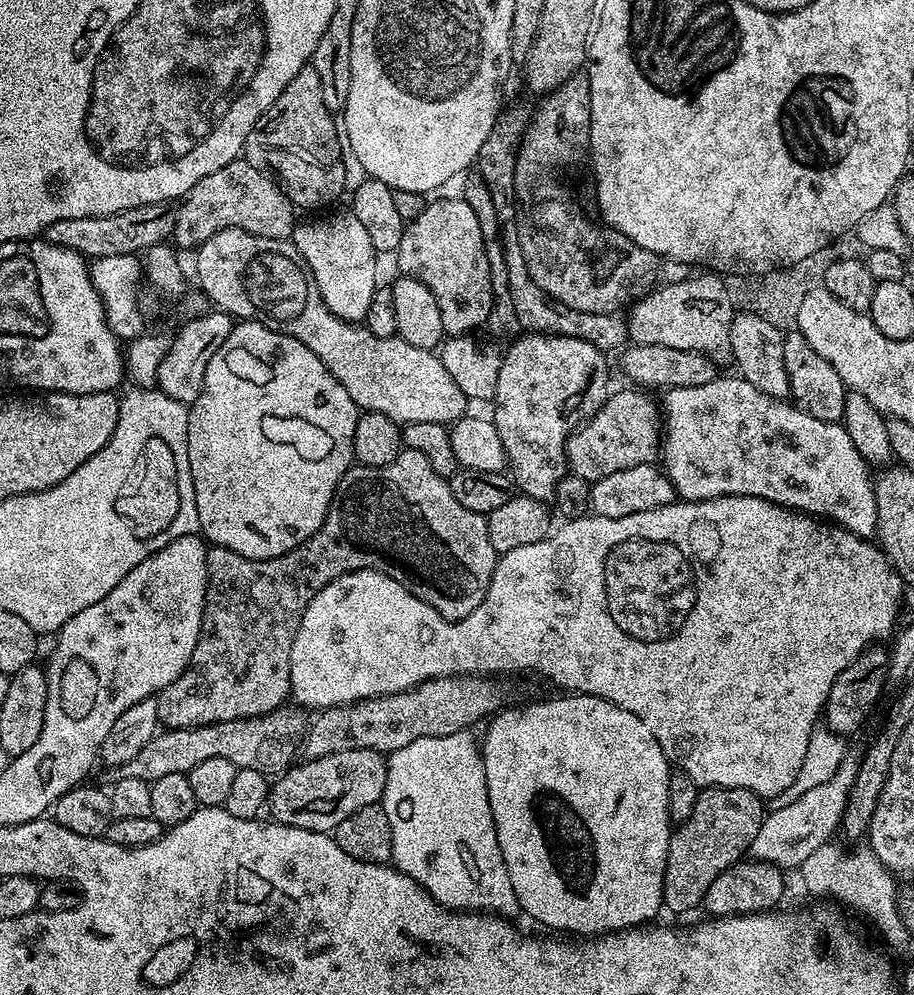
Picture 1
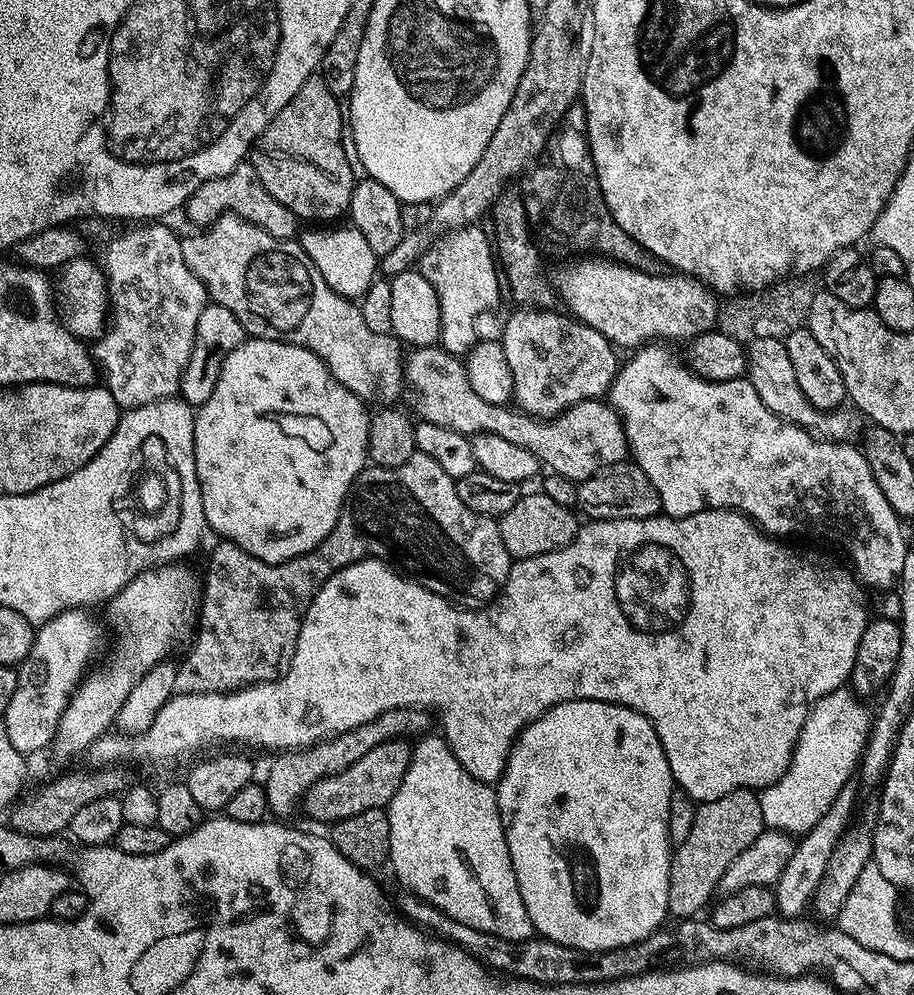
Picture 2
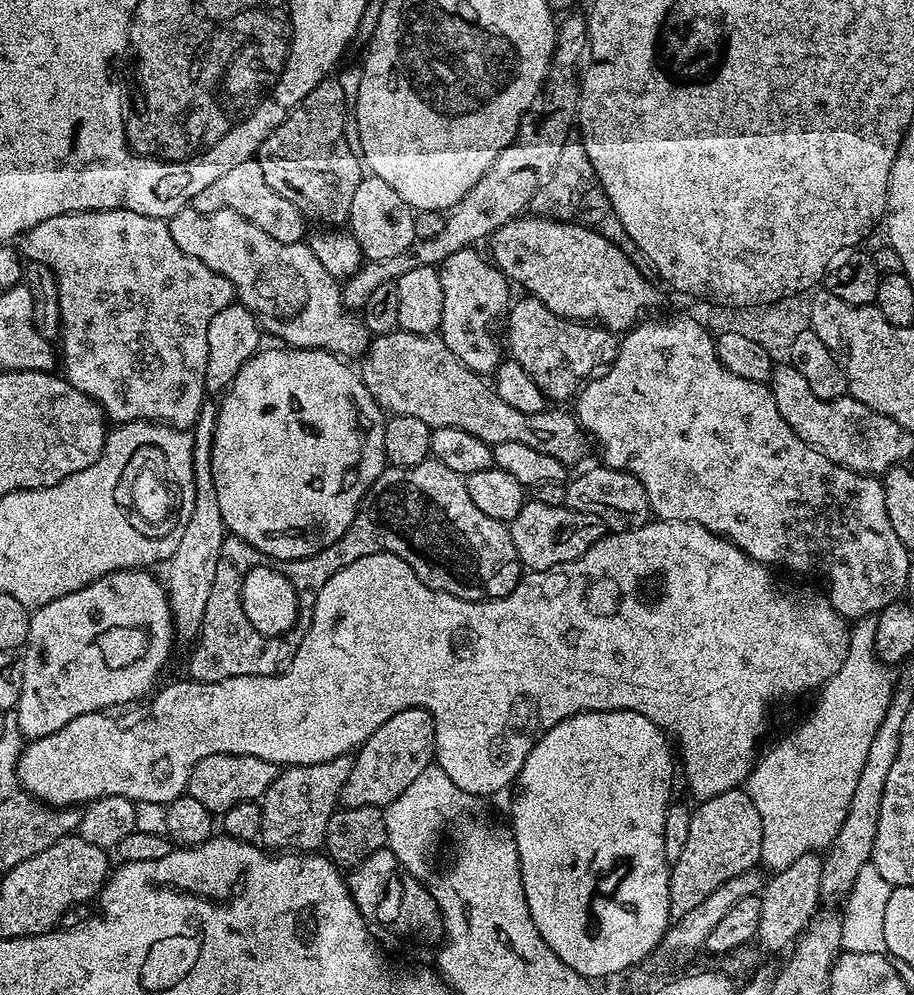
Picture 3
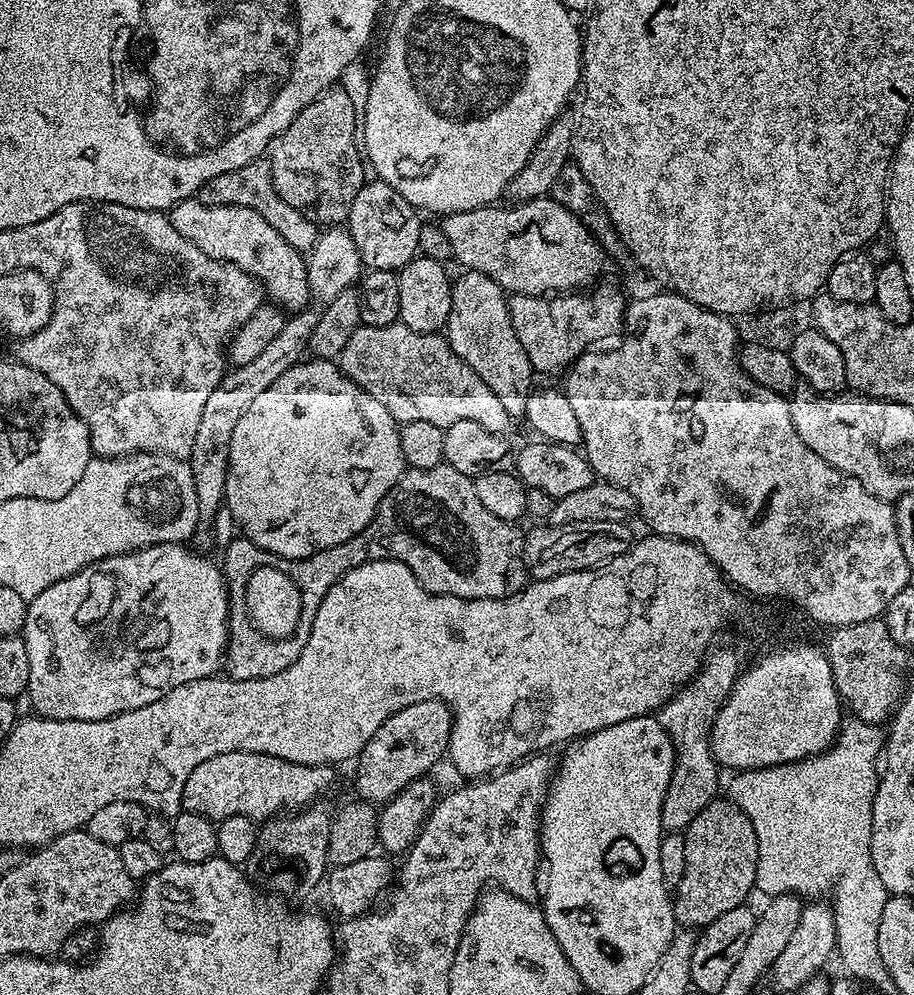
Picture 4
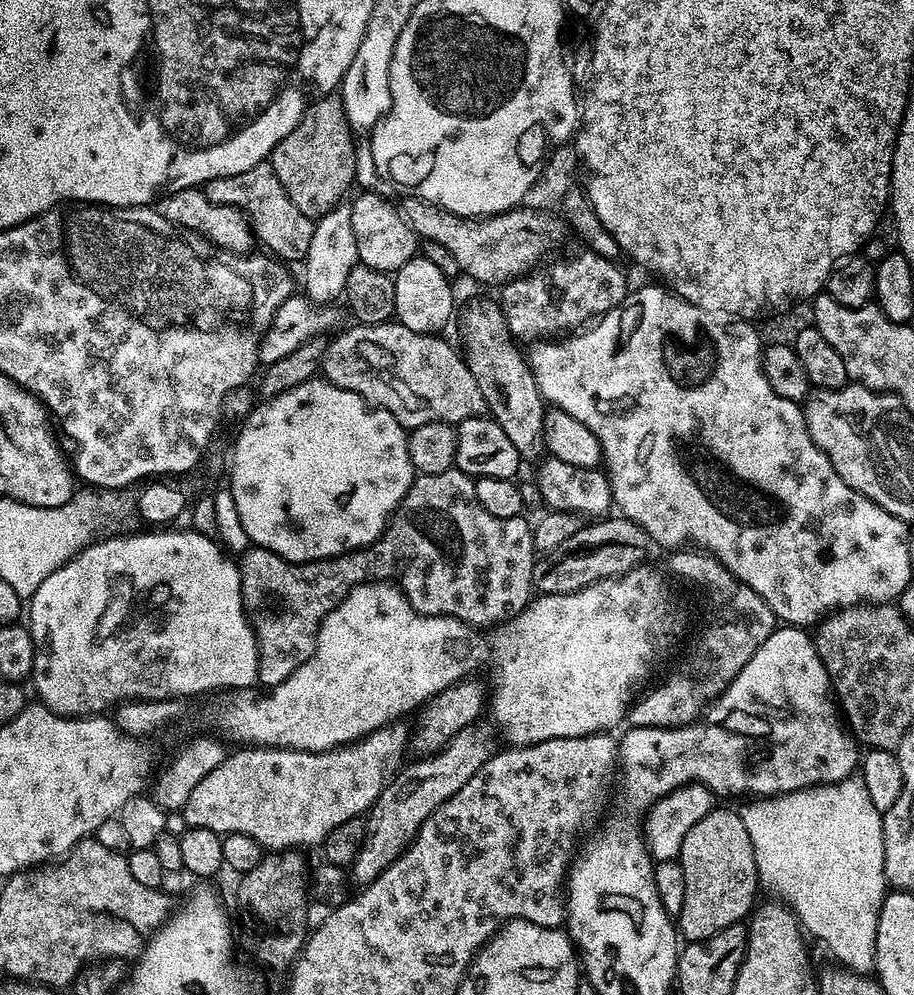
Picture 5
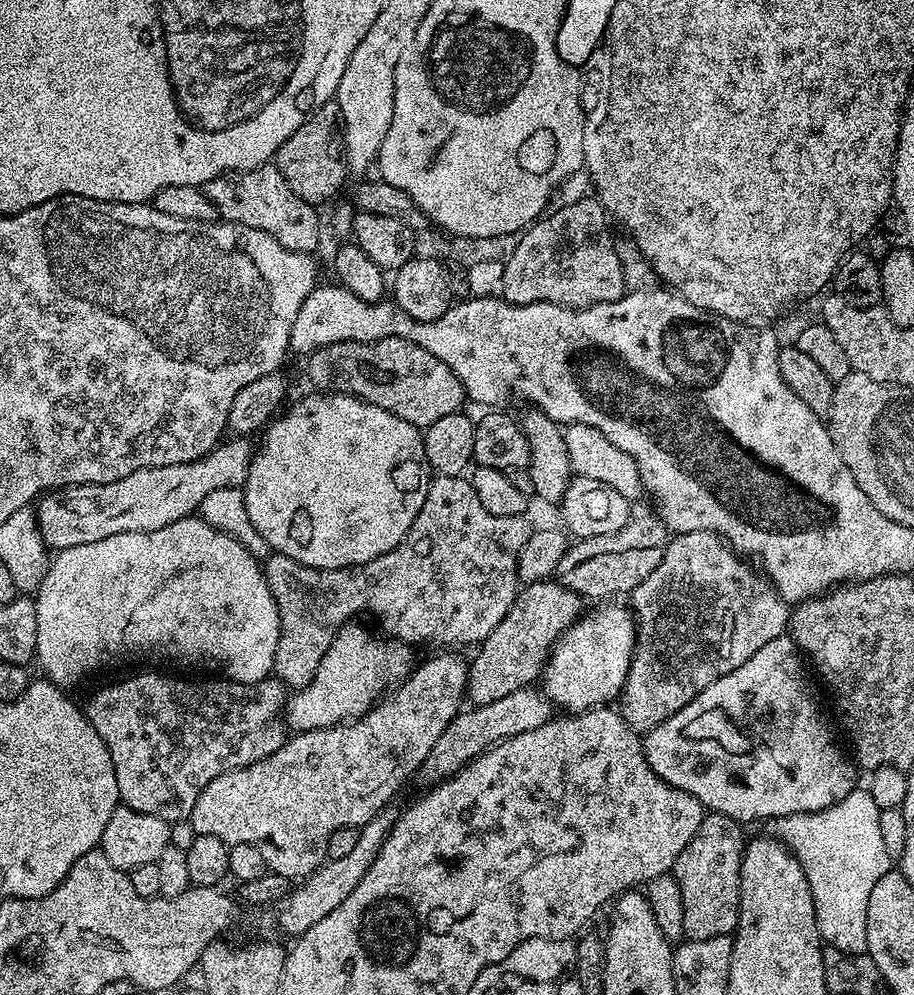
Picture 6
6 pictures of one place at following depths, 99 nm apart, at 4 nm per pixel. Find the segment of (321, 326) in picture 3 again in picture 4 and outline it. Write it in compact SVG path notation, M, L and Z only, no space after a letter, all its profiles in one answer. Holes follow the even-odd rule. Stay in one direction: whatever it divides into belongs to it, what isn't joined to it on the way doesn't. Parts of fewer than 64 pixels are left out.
M193 198L175 204L167 217L174 230L178 230L182 238L194 242L202 254L210 254L210 258L215 260L225 260L254 277L273 305L292 314L309 307L305 253L294 250L290 242L286 242L286 238L282 238L266 218L262 218L262 214L246 206L210 206Z

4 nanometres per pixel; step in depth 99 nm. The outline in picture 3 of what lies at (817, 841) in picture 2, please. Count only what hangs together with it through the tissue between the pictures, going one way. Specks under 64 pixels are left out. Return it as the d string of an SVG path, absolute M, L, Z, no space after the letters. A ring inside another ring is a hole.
M809 853L769 877L760 894L762 918L757 932L759 945L761 943L768 950L782 950L785 947L786 950L807 928L822 902L822 864L823 859L817 853Z

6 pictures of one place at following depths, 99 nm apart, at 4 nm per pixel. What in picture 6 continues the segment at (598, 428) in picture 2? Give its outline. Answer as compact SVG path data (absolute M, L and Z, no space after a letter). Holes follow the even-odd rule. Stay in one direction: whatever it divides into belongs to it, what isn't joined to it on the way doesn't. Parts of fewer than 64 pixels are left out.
M382 338L373 344L362 342L334 342L330 346L322 346L319 350L307 357L308 376L312 379L312 388L321 392L335 392L356 396L365 400L367 404L378 406L406 422L416 425L423 430L430 427L438 418L446 418L446 414L461 411L466 404L466 393L462 382L430 350L422 350L422 346L414 346L414 342L406 342L402 338Z

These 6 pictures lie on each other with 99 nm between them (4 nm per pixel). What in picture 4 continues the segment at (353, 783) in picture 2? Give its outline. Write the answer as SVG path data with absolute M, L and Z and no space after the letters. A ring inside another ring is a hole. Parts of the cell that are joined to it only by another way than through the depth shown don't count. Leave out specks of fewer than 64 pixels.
M423 700L398 710L378 730L355 761L356 792L361 801L383 806L395 798L415 780L427 777L428 771L441 759L445 759L450 734L452 733L452 711L440 700Z

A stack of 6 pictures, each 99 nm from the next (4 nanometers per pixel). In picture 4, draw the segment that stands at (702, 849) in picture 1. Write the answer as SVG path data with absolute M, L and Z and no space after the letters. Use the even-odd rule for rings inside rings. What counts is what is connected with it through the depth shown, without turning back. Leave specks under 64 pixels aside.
M717 798L695 816L682 833L686 846L686 874L682 882L674 890L672 909L676 915L677 925L688 930L703 930L710 922L722 918L722 914L741 907L744 900L753 894L755 884L755 868L758 866L758 838L755 837L754 826L750 818L728 798Z

